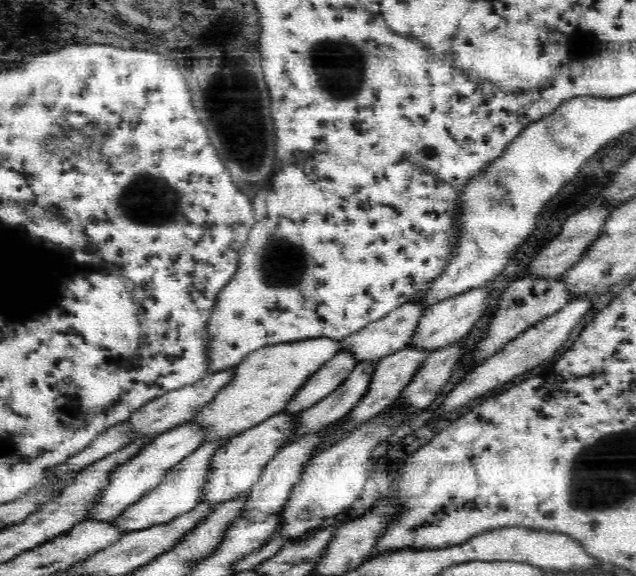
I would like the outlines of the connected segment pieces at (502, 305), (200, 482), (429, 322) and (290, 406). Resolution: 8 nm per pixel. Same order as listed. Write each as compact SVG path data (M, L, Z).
M562 277L558 278L518 278L512 281L500 296L499 305L493 317L490 319L486 330L483 332L476 348L473 350L474 360L485 361L496 352L502 350L506 344L512 342L517 336L524 333L528 328L536 326L540 320L558 310L562 310L571 300L571 292L565 286Z
M235 436L218 438L214 442L202 443L190 456L186 456L177 465L174 465L162 479L159 486L149 490L138 502L129 506L121 515L113 519L113 524L121 528L123 532L129 533L173 521L174 518L178 518L181 514L190 512L201 502L201 494L204 486L206 486L205 476L207 475L211 458L232 437Z
M486 284L485 286L480 286L480 288L474 288L474 290L470 290L470 292L465 294L442 300L438 304L432 304L420 317L417 330L414 331L413 337L409 340L410 342L407 346L431 353L461 342L462 338L467 338L476 320L486 314L484 311L489 301L489 292L490 289L487 288Z
M340 350L297 390L297 393L288 401L283 413L301 413L320 402L349 377L357 364L358 362L349 351Z

